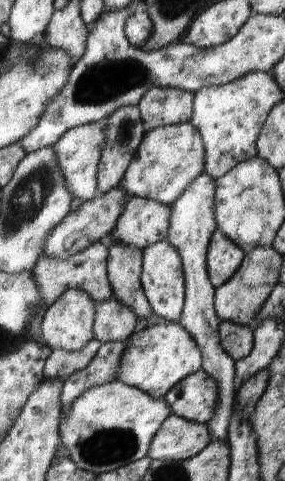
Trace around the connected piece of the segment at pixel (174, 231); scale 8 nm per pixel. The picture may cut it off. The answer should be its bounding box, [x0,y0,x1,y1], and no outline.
[167,173,237,443]

